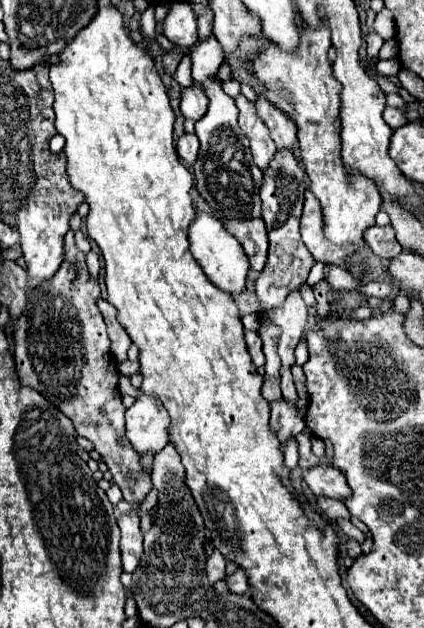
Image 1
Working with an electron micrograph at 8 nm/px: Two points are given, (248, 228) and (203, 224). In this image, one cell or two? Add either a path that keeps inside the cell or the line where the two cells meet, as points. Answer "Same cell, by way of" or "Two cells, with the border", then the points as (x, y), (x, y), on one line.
Two cells, with the border (197, 211), (211, 215), (214, 219), (220, 221), (224, 229), (238, 240), (250, 262), (250, 270)

